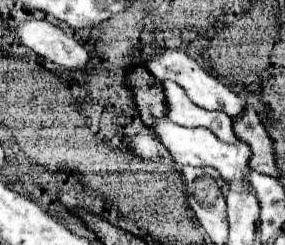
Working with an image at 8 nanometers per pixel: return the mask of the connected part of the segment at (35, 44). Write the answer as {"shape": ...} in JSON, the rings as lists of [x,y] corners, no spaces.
{"shape":[[[28,21],[16,27],[16,35],[20,43],[30,47],[36,55],[44,57],[46,61],[56,63],[60,69],[78,71],[84,69],[88,63],[86,49],[60,27],[48,21]]]}

